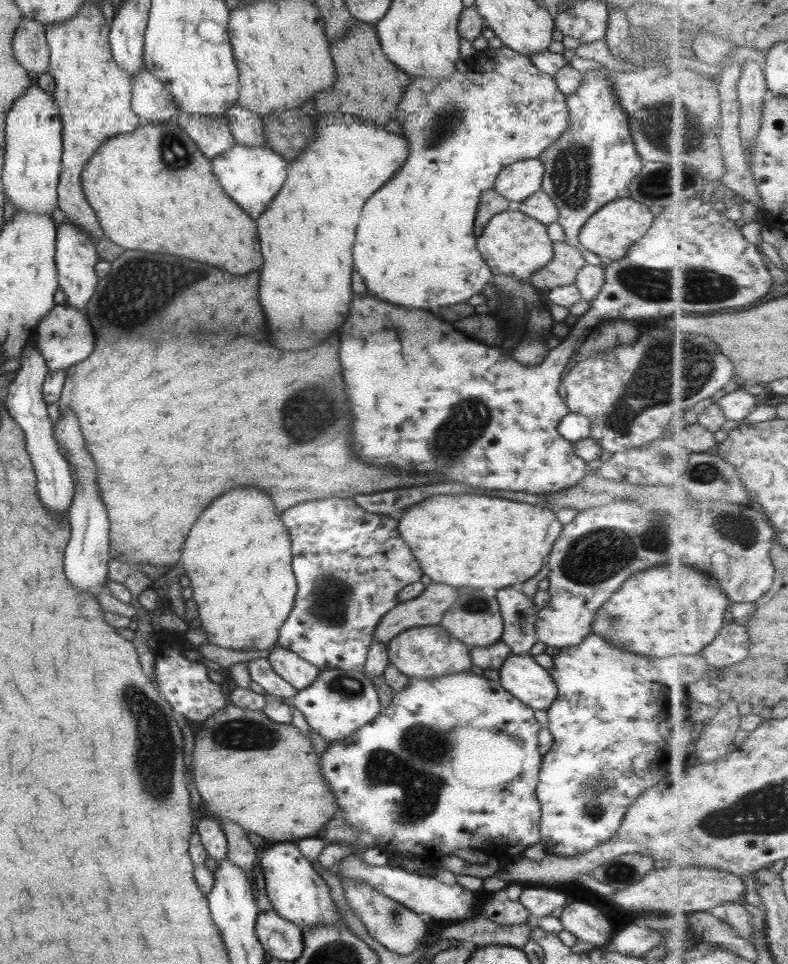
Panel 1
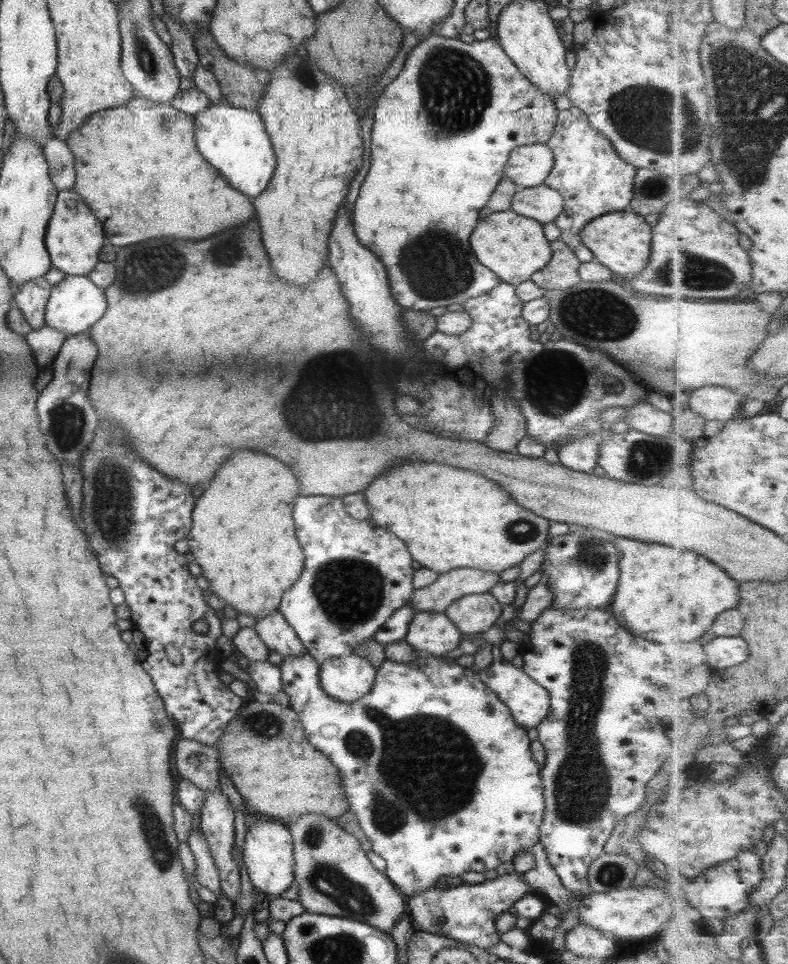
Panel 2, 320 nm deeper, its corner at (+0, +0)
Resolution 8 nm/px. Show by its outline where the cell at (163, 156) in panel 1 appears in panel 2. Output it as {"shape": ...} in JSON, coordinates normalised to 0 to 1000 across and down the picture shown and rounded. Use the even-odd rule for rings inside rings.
{"shape":[[[169,100],[148,112],[121,115],[110,120],[82,145],[93,161],[95,198],[128,231],[133,251],[146,255],[171,253],[199,245],[263,247],[278,239],[301,234],[322,220],[319,206],[292,194],[247,154],[241,120],[222,114],[216,107],[194,106]]]}

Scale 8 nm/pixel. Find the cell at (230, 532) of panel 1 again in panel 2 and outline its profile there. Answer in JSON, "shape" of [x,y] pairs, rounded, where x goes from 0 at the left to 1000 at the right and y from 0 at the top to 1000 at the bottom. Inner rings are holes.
{"shape":[[[303,467],[278,483],[241,533],[245,544],[235,558],[239,575],[247,577],[246,583],[255,587],[258,600],[265,602],[270,616],[286,629],[298,632],[301,637],[321,640],[324,645],[353,632],[359,613],[364,613],[385,591],[386,575],[374,560],[369,537],[377,506],[374,494],[354,477],[331,469]]]}

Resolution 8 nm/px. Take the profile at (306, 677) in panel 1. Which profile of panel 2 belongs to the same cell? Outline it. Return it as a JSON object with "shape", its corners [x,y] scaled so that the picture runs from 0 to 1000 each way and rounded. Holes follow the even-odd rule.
{"shape":[[[353,632],[339,637],[336,641],[329,641],[319,651],[338,672],[354,678],[358,685],[374,683],[379,678],[390,678],[377,659],[362,645],[362,641],[354,637]]]}

